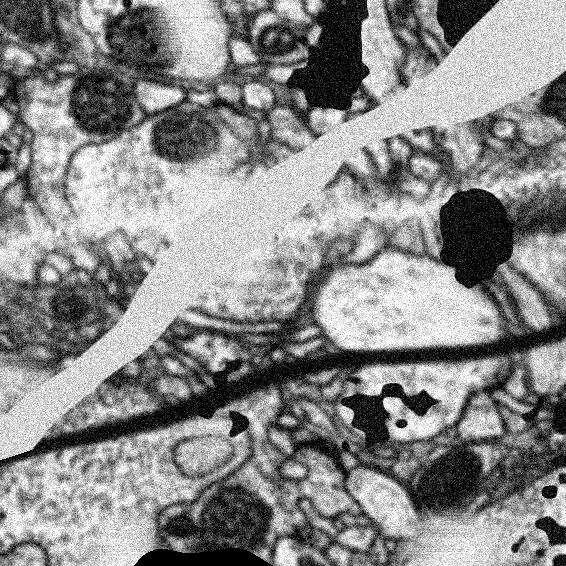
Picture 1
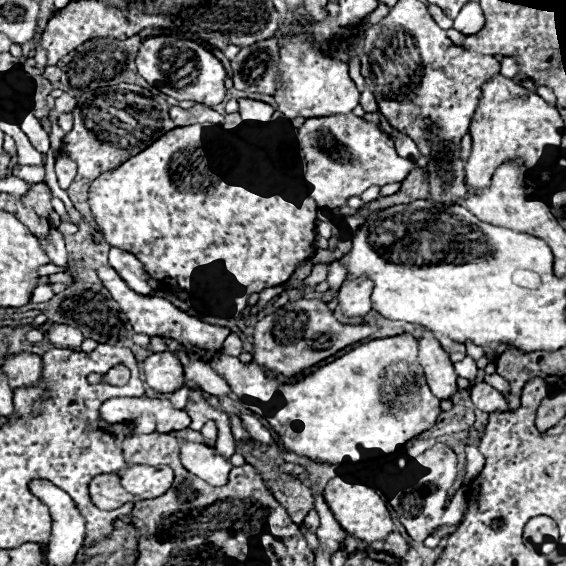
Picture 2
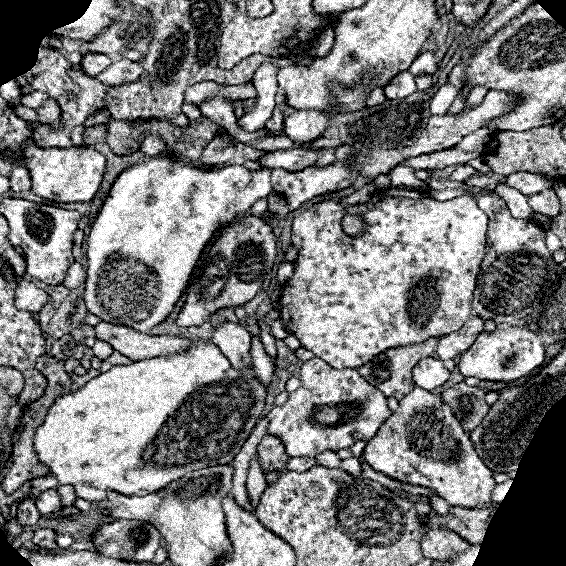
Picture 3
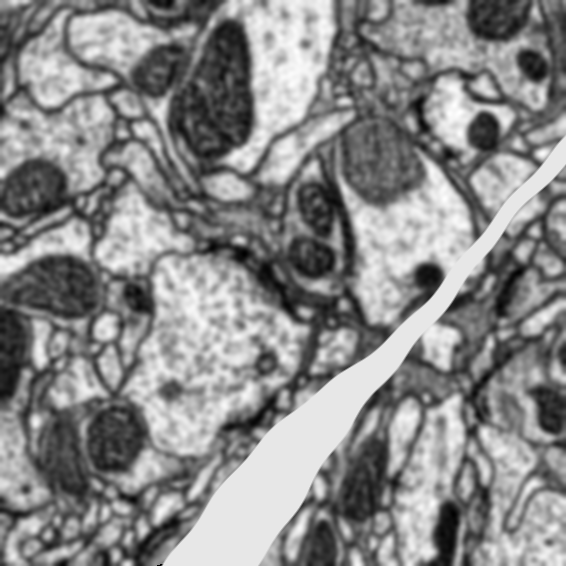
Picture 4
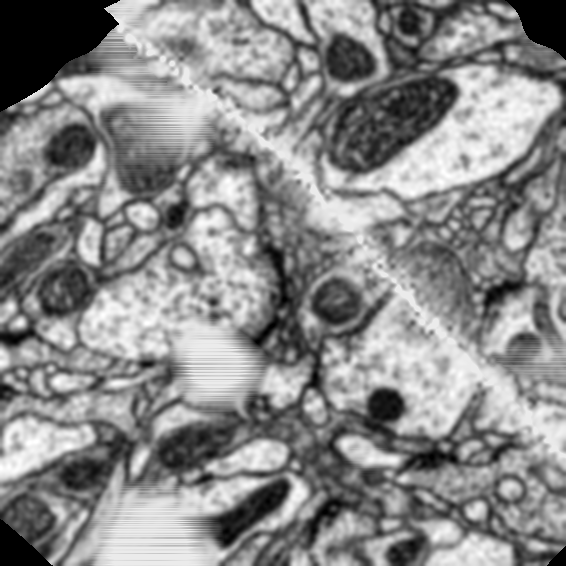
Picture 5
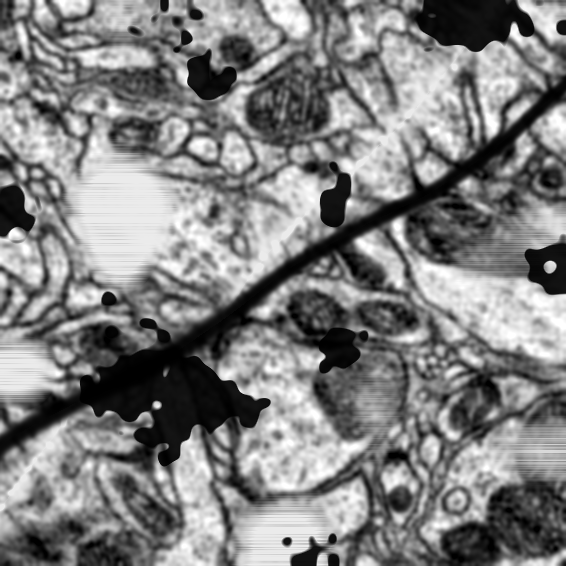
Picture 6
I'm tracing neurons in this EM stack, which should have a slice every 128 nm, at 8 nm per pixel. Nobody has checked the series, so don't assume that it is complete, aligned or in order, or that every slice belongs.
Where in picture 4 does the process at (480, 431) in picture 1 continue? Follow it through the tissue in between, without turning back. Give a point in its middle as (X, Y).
(284, 156)

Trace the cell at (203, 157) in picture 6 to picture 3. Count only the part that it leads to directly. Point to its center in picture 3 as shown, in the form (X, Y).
(451, 345)

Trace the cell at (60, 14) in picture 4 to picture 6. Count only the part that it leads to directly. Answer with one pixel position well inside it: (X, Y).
(501, 71)

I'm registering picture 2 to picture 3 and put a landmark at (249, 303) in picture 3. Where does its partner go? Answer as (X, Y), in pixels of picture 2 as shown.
(321, 294)

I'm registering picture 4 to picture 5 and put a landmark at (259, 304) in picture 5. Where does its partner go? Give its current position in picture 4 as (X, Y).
(263, 306)

